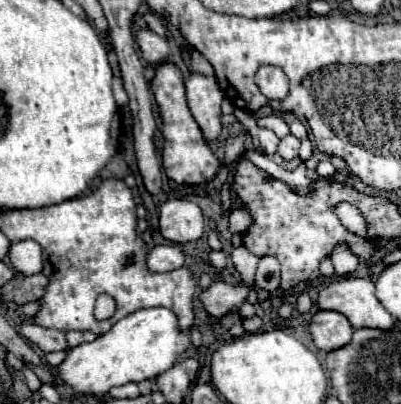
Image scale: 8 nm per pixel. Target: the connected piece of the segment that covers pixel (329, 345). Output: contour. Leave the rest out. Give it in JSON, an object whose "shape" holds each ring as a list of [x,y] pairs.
{"shape":[[[320,310],[312,316],[310,334],[314,338],[314,344],[324,352],[350,344],[352,332],[354,332],[354,328],[350,326],[348,318],[342,316],[340,312]]]}

